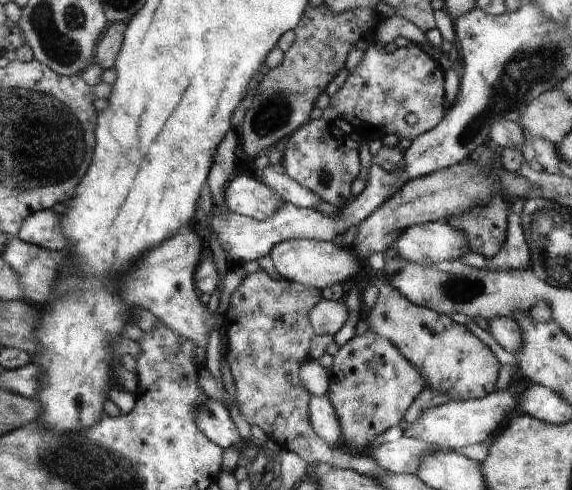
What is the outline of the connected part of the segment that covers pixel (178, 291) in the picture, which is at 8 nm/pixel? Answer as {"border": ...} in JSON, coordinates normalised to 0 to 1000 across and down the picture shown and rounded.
{"border":[[[318,463],[318,471],[311,471],[297,496],[269,504],[269,512],[262,512],[262,520],[255,520],[255,529],[234,545],[234,561],[227,561],[227,569],[213,569],[213,610],[220,610],[220,618],[231,627],[248,627],[248,633],[266,637],[280,657],[302,669],[322,692],[362,708],[367,667],[378,673],[385,665],[378,663],[376,647],[346,614],[346,602],[339,606],[339,537],[346,541],[350,520],[353,496],[339,476],[339,463]]]}

